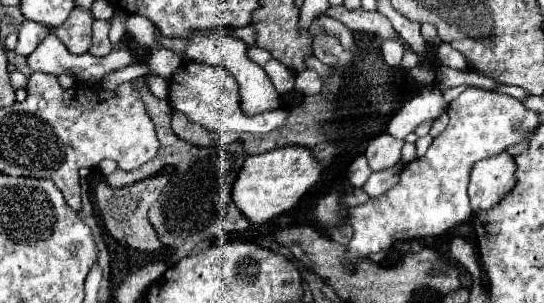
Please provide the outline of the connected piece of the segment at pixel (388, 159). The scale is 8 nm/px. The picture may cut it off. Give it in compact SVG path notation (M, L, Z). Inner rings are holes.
M380 135L376 139L370 141L370 145L366 147L366 157L368 157L368 165L372 171L382 171L388 167L394 167L400 161L400 151L402 151L404 141L394 139L390 135Z

